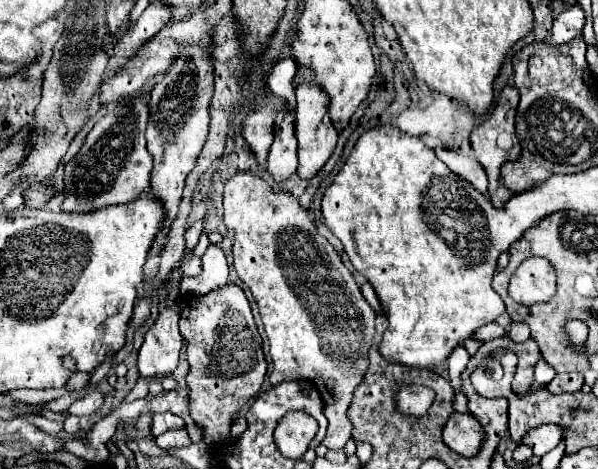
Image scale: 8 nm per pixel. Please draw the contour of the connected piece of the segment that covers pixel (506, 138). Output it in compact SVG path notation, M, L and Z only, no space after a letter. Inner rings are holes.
M505 85L503 91L501 91L501 99L503 101L507 99L507 105L501 105L497 103L497 107L505 107L503 109L503 117L501 121L483 121L479 123L473 131L471 131L471 147L475 151L475 157L479 163L483 163L485 171L487 171L487 177L489 177L489 199L495 207L503 207L509 197L513 195L509 189L505 189L501 183L499 183L499 169L505 161L515 161L519 159L521 155L521 147L519 147L519 139L515 137L515 111L517 111L517 103L519 103L519 91L513 87L513 85Z

